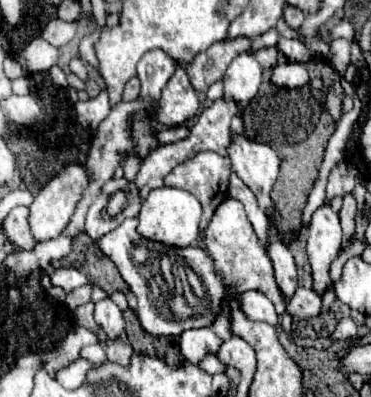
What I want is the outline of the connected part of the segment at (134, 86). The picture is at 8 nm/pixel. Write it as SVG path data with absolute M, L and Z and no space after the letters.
M132 78L132 80L128 80L126 86L124 86L124 96L122 96L122 100L124 100L124 102L132 102L132 100L136 100L138 96L140 96L140 80L138 80L138 78Z

